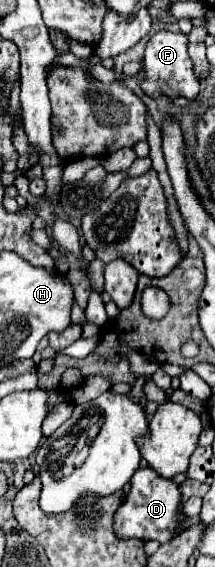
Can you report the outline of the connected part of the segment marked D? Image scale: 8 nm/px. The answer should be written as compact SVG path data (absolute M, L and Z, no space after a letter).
M138 468L130 480L132 488L114 516L114 530L120 538L140 538L140 540L158 540L160 544L168 542L174 536L178 522L184 518L180 508L180 490L178 484L158 476L152 468Z

